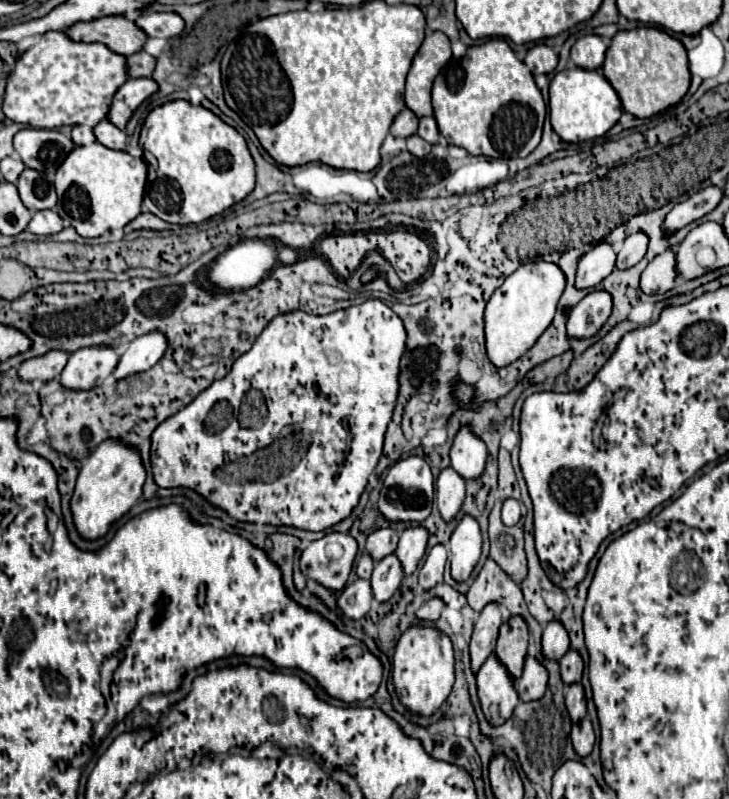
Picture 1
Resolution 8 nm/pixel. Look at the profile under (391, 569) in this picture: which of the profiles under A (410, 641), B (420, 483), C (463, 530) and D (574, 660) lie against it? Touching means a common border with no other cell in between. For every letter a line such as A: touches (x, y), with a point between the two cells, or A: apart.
A: apart
B: apart
C: apart
D: apart

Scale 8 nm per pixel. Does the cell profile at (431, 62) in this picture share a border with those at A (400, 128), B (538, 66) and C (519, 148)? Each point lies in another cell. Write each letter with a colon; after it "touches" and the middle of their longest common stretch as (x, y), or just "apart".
A: touches (412, 112)
B: apart
C: touches (432, 87)

